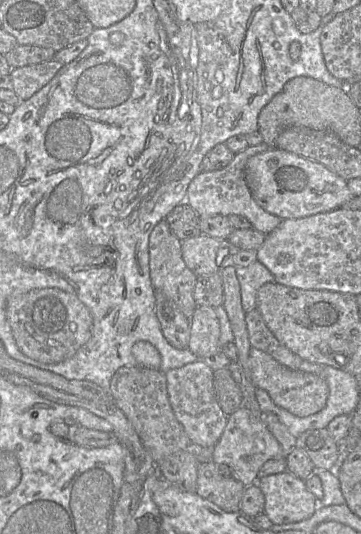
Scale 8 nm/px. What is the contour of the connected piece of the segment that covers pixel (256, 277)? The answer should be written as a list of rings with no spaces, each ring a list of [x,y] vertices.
[[[259,261],[247,267],[236,267],[240,283],[242,307],[245,313],[257,307],[257,292],[266,283],[275,282],[273,274]]]

